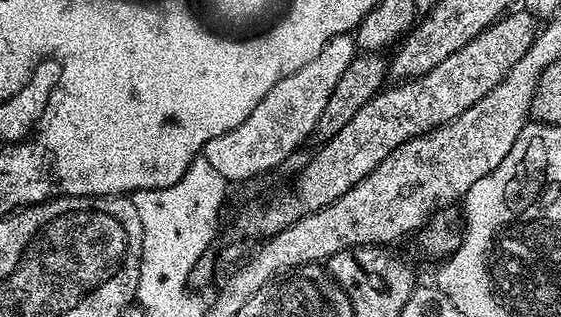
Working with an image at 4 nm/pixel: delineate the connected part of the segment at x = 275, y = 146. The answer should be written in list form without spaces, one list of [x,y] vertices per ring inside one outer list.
[[[352,34],[329,39],[327,45],[319,49],[319,57],[315,57],[315,61],[307,61],[303,69],[295,69],[295,73],[276,83],[271,93],[267,93],[267,97],[247,113],[247,121],[235,125],[235,129],[227,129],[227,133],[219,133],[219,137],[211,137],[203,157],[211,161],[212,168],[230,184],[253,179],[287,162],[304,145],[305,138],[308,140],[312,136],[339,77],[343,77],[356,54],[357,44]]]

